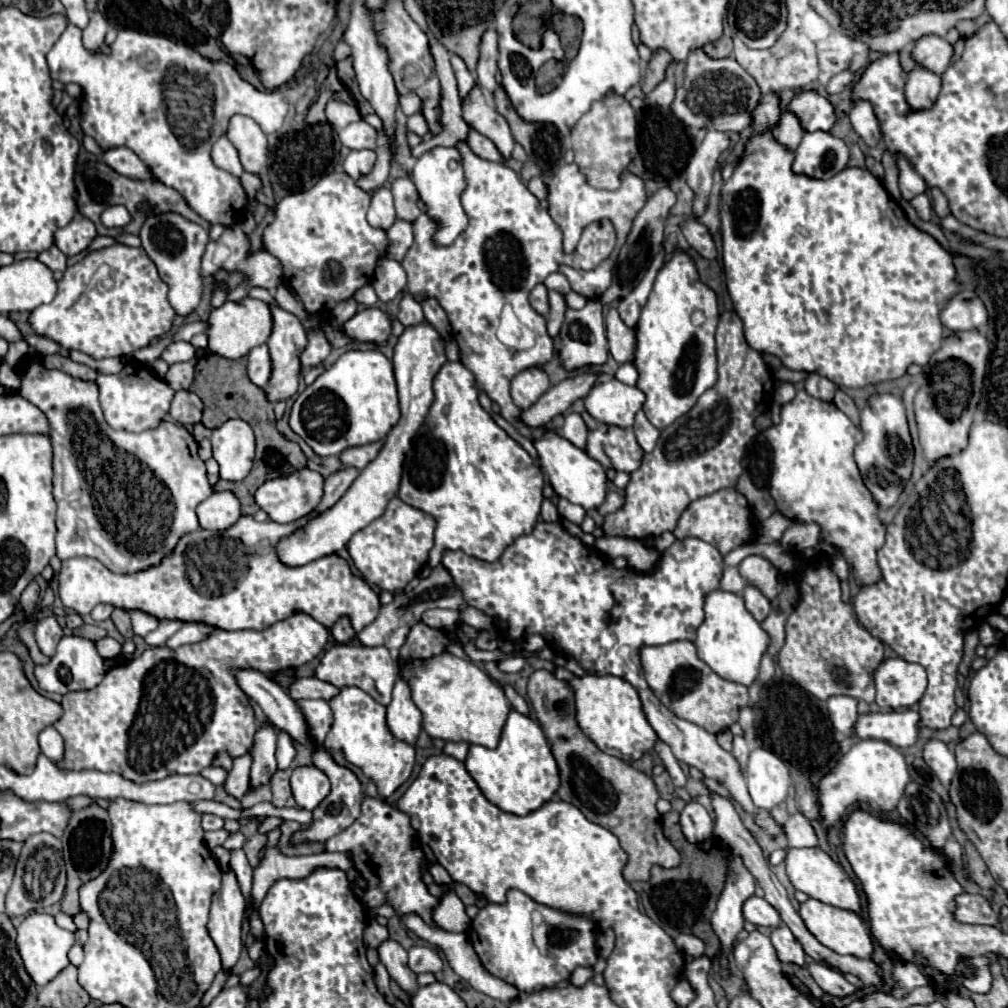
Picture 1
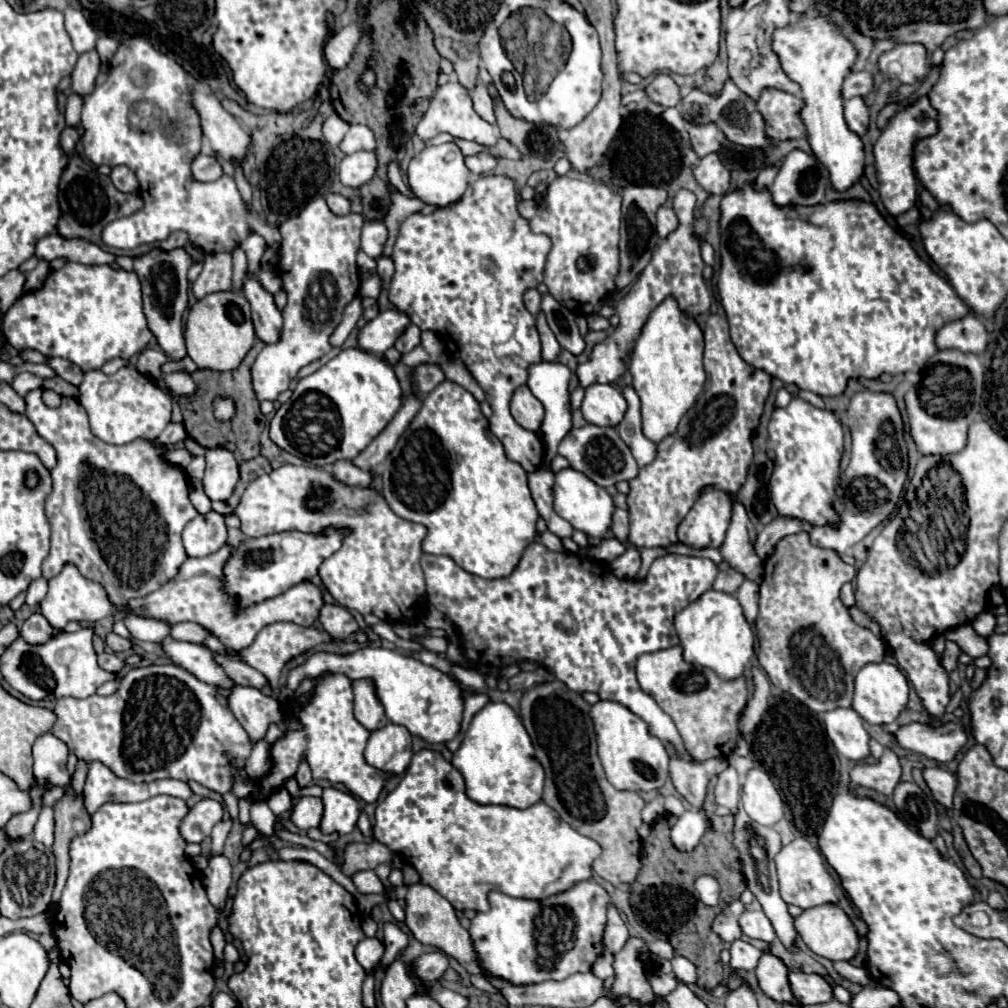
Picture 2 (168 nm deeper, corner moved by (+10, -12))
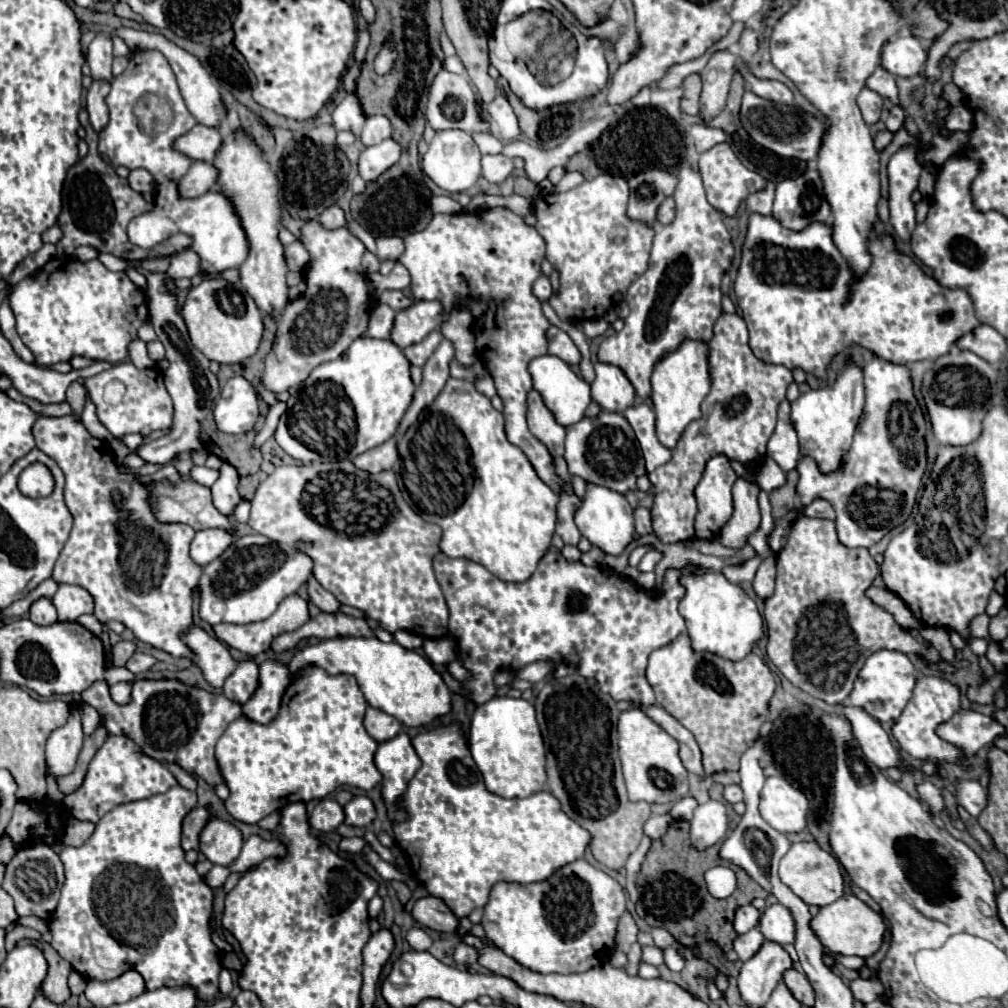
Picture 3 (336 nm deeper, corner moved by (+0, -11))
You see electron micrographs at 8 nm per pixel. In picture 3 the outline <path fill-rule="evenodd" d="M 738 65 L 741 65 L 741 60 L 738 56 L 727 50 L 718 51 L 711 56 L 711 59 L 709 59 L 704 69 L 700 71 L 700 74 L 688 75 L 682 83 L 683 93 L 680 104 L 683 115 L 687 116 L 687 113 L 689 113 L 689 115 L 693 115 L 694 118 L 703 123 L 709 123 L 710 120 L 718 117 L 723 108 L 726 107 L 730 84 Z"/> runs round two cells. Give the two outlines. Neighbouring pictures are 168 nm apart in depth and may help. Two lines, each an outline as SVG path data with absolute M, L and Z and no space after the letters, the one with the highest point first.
M727 50L718 51L700 71L702 90L699 98L700 111L697 116L699 121L709 123L726 107L730 84L738 65L741 65L738 56Z
M695 73L688 75L682 83L683 93L680 99L681 112L683 115L687 116L693 115L694 118L697 118L700 111L700 92L702 90L702 82L700 79L700 74Z

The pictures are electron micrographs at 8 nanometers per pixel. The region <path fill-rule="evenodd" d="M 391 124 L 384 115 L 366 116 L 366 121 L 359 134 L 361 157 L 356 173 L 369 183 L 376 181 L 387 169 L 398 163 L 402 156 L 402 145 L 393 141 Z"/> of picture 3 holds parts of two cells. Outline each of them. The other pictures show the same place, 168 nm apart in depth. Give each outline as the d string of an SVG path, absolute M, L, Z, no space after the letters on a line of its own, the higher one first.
M384 115L366 116L366 121L363 125L362 131L359 134L359 145L361 147L378 145L384 139L393 137L391 124Z
M395 137L384 139L378 145L367 146L361 149L359 157L359 169L356 173L363 178L363 181L369 183L376 181L387 169L398 163L402 156L402 145L393 141Z

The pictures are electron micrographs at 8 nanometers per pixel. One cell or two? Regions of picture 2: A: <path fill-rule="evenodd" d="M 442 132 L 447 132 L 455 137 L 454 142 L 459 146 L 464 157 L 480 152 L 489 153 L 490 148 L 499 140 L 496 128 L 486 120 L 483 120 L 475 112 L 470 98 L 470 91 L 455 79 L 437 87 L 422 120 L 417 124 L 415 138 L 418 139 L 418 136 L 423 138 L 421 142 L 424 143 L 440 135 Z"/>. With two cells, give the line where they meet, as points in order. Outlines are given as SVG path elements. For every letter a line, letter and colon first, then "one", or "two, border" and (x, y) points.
A: two, border (455, 137), (474, 140), (489, 148)

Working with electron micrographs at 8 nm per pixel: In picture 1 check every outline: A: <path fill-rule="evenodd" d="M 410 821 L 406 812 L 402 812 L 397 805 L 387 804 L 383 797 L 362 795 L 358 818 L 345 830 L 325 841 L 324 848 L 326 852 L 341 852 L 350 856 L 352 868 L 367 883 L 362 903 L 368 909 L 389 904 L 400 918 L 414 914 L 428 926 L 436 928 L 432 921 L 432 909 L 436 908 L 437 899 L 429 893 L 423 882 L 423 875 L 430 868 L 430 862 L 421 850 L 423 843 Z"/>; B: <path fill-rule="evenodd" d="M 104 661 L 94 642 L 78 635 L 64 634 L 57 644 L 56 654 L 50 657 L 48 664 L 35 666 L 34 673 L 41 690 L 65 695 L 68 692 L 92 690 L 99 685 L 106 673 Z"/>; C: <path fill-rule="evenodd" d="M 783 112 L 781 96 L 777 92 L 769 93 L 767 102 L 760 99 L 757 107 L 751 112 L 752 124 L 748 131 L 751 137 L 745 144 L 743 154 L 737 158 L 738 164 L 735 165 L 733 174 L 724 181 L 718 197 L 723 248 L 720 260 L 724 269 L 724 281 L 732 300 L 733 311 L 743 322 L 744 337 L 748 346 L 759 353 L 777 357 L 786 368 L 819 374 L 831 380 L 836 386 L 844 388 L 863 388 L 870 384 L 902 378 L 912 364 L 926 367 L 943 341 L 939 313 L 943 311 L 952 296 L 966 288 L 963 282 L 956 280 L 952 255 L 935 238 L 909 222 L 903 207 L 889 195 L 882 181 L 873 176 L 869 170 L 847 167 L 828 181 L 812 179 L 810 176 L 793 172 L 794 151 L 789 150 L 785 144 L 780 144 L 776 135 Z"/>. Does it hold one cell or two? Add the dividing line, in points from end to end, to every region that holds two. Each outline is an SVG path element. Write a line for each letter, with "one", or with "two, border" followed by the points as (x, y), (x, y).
A: one
B: one
C: one

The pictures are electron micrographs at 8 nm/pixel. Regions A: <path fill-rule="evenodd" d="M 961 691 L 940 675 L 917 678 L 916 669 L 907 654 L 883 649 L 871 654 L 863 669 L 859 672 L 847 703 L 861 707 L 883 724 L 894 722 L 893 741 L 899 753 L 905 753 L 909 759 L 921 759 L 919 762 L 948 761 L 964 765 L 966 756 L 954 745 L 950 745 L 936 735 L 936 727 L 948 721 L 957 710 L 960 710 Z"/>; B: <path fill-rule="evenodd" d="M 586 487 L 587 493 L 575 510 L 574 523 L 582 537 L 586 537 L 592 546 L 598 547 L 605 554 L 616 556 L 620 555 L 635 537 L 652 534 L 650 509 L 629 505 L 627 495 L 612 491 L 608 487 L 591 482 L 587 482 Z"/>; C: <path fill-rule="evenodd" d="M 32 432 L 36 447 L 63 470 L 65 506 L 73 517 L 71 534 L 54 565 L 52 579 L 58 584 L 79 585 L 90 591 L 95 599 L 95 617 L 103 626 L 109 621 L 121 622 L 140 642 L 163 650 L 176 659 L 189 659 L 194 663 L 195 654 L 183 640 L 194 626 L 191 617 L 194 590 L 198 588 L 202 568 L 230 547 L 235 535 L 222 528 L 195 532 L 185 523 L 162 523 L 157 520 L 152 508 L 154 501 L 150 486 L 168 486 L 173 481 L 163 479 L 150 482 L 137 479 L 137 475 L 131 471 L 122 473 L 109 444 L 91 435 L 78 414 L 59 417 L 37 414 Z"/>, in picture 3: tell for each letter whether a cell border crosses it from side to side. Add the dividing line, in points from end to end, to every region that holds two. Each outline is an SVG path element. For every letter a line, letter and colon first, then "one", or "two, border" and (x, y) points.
A: two, border (917, 678), (909, 701), (894, 722)
B: two, border (634, 507), (633, 525), (635, 536)
C: two, border (196, 532), (189, 544), (189, 555), (201, 568)

